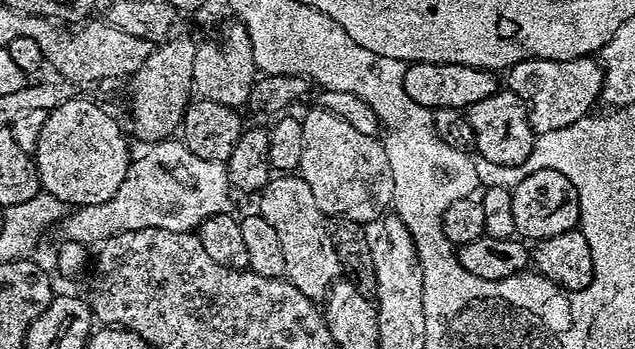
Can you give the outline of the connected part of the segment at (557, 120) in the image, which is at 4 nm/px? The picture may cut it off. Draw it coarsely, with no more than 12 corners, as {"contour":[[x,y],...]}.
{"contour":[[596,60],[511,65],[507,87],[534,134],[590,116]]}

